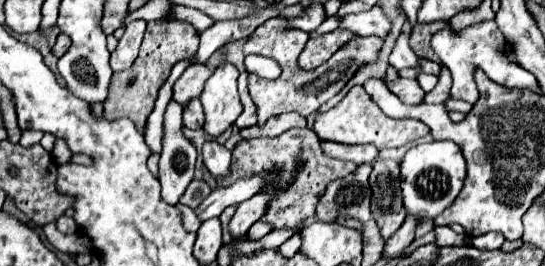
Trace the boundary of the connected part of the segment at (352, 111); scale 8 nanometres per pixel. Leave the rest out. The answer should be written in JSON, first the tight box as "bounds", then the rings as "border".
{"bounds":[312,87,428,149],"border":[[[352,87],[350,93],[330,111],[318,115],[318,119],[314,121],[312,131],[318,135],[320,141],[334,141],[334,143],[372,143],[378,149],[384,147],[400,147],[406,145],[408,141],[420,139],[424,135],[428,135],[428,127],[420,121],[414,119],[390,119],[386,117],[380,107],[372,101],[372,97],[364,91],[364,87]]]}

